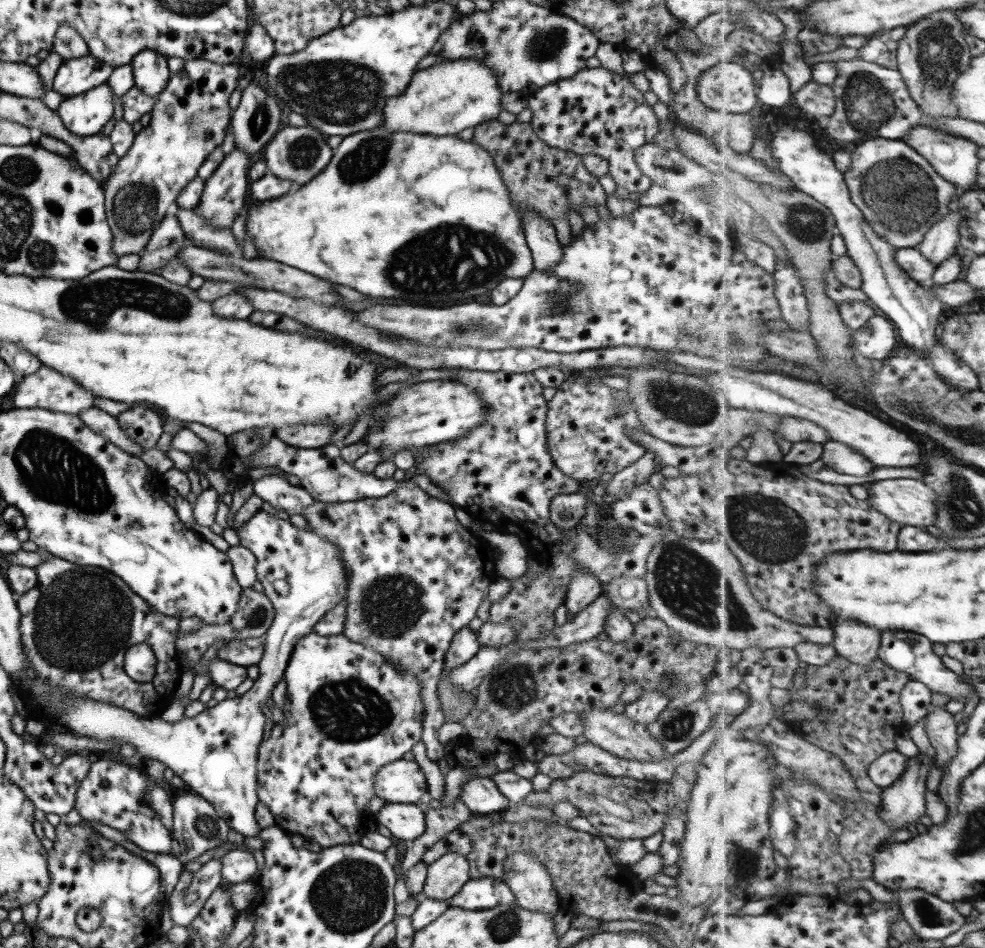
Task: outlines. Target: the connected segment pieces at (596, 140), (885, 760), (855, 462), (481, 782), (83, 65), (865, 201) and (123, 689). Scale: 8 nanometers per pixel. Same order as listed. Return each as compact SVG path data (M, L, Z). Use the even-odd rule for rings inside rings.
M603 67L584 68L572 78L560 79L527 94L528 107L532 111L529 123L534 132L548 146L583 154L595 154L609 162L609 173L617 186L629 192L644 194L650 188L650 179L638 168L635 161L637 148L653 142L659 133L660 124L653 107L644 103L644 93L638 91L627 75L612 73Z
M888 752L871 764L871 777L882 788L896 784L907 773L911 758L902 752Z
M830 439L825 444L825 453L822 459L830 470L851 476L870 476L876 471L876 464L840 440Z
M476 775L470 781L463 782L459 796L468 808L478 815L501 813L512 805L509 798L498 790L491 777L485 775Z
M90 54L66 60L57 70L53 90L59 92L64 101L106 83L114 69L114 66L98 61Z
M876 138L863 142L852 154L852 166L845 172L853 201L864 211L866 220L898 248L914 248L921 245L926 235L947 214L958 192L957 184L941 175L935 165L904 139Z
M48 555L42 564L35 567L37 583L34 592L16 597L21 612L19 628L23 653L31 662L35 674L47 680L55 694L67 690L75 696L87 696L98 702L115 704L138 716L160 716L176 696L177 684L184 673L180 656L175 646L179 619L166 616L151 608L130 586L112 571L100 567L80 566ZM150 642L157 658L156 679L150 683L137 683L124 670L126 651L133 644Z

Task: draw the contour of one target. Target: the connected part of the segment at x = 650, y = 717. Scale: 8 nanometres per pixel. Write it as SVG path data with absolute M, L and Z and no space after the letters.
M645 692L634 702L625 705L624 715L638 724L647 725L654 722L658 715L667 708L669 696L659 692Z

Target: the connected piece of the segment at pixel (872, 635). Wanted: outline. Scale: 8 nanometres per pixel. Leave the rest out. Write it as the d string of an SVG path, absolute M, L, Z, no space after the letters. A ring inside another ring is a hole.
M840 620L836 627L833 645L840 655L848 660L870 666L879 659L883 632L854 620Z

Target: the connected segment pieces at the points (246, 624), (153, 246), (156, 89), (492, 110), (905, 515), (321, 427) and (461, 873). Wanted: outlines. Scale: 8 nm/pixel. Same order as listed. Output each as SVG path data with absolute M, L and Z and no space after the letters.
M244 588L238 611L231 616L229 623L237 632L237 638L262 637L272 624L275 611L272 602L252 588Z
M170 211L143 248L137 270L159 273L168 262L174 260L174 256L184 246L186 246L185 232L174 211Z
M147 49L136 54L131 65L135 87L144 94L156 97L166 88L172 72L165 55Z
M470 58L442 61L426 69L418 69L404 94L387 99L382 110L382 128L432 136L458 135L467 128L498 119L504 112L500 105L502 94L493 69L484 62Z
M898 478L891 480L882 480L871 483L872 487L867 500L870 506L879 509L882 514L885 514L894 520L894 522L902 522L902 524L910 524L910 526L932 526L938 518L938 494L928 487L926 482L916 480L914 478Z
M300 424L292 428L281 428L276 436L282 442L295 446L296 448L320 448L330 443L332 434L336 428L332 424Z
M450 852L427 866L423 886L426 897L450 900L470 880L469 859L457 852Z

